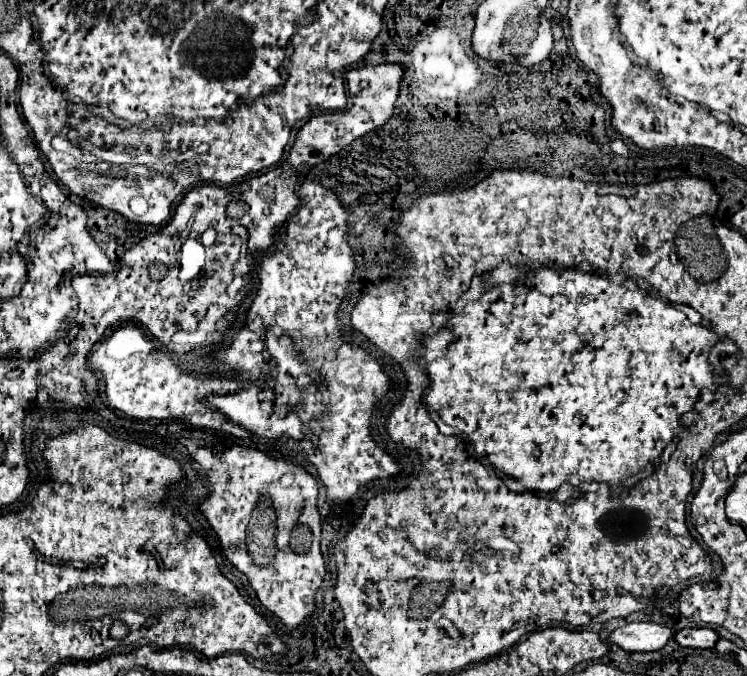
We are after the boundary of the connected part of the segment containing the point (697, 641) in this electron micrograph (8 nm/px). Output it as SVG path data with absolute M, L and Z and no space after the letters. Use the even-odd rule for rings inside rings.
M683 628L675 632L673 640L679 646L687 646L687 648L713 648L719 636L711 628Z

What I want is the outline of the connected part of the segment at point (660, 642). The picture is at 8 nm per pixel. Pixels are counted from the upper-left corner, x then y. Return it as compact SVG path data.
M635 622L613 630L609 634L609 642L627 652L653 652L661 650L671 636L673 630L667 626L653 622Z

